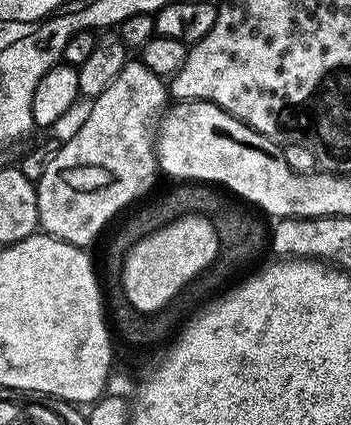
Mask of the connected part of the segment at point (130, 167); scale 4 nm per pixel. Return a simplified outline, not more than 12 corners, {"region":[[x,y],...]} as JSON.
{"region":[[129,62],[38,184],[81,249],[152,191],[165,80]]}

